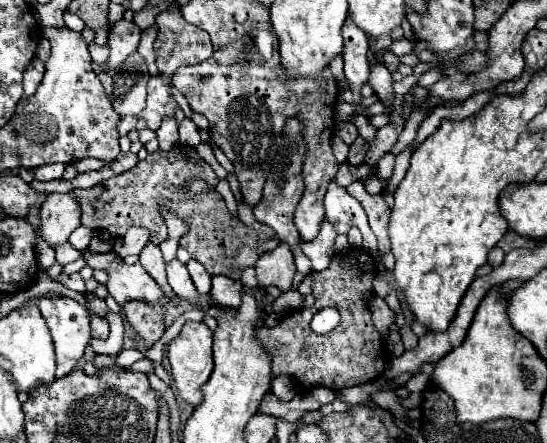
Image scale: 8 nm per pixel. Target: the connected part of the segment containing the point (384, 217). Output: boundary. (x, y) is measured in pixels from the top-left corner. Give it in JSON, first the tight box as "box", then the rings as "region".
{"box":[347,181,391,253],"region":[[[357,181],[357,183],[351,183],[347,187],[349,195],[353,195],[365,209],[367,217],[369,217],[369,225],[379,241],[379,253],[385,253],[389,251],[389,237],[387,237],[387,223],[389,223],[389,217],[391,217],[391,211],[389,211],[389,205],[385,203],[383,195],[369,195],[363,187],[363,181]]]}

